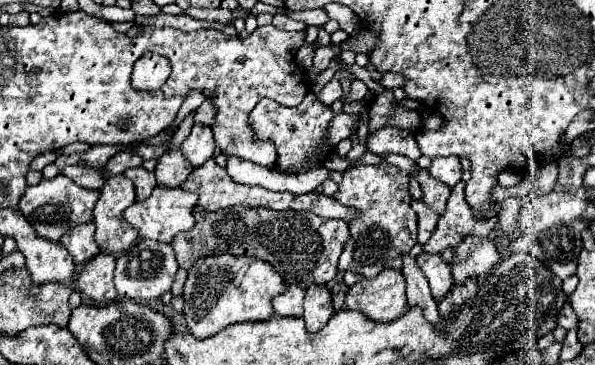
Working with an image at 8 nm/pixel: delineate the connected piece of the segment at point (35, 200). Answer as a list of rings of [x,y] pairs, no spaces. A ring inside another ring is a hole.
[[[59,174],[59,176],[51,178],[51,180],[41,180],[37,186],[27,186],[25,194],[21,196],[19,210],[31,222],[37,236],[41,236],[45,240],[51,240],[51,242],[59,242],[73,226],[79,226],[83,222],[93,220],[95,202],[97,202],[97,190],[87,190],[83,186],[77,186],[71,178]],[[73,200],[85,204],[85,210],[65,210],[65,208],[71,208]]]

